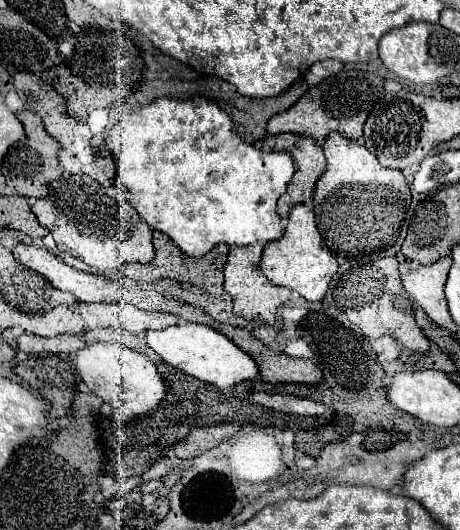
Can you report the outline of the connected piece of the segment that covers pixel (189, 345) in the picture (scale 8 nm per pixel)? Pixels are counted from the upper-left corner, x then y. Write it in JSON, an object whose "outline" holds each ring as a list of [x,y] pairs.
{"outline":[[[178,323],[174,327],[166,327],[162,331],[146,331],[146,345],[152,347],[166,363],[180,371],[188,371],[188,375],[222,387],[222,385],[234,385],[240,381],[256,379],[258,367],[250,355],[246,355],[240,347],[236,347],[230,339],[226,339],[222,333],[214,331],[208,325],[196,325],[196,323]]]}

